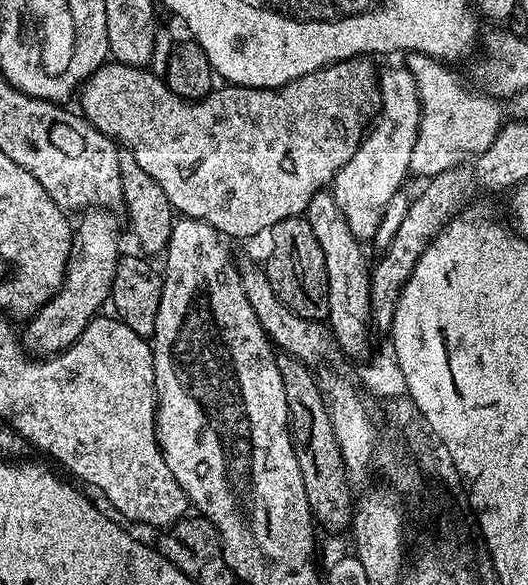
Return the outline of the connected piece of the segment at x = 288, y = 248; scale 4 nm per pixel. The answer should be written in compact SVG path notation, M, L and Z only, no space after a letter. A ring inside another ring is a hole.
M302 216L276 222L268 233L268 239L271 248L266 256L264 271L278 301L300 318L325 321L329 314L328 273L324 266L324 254L309 222Z

